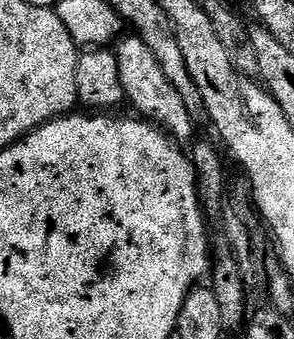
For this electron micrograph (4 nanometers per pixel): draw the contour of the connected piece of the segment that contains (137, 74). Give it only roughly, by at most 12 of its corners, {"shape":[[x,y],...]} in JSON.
{"shape":[[117,43],[126,102],[175,142],[193,143],[195,115],[152,48]]}

